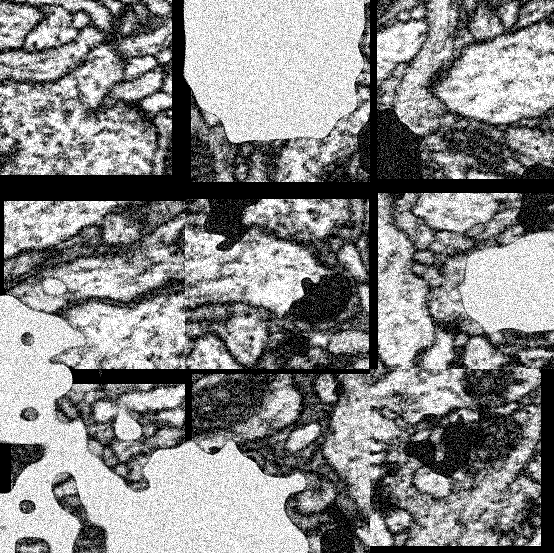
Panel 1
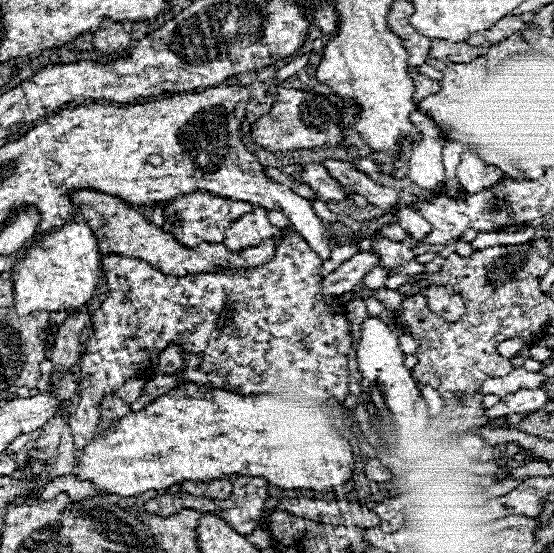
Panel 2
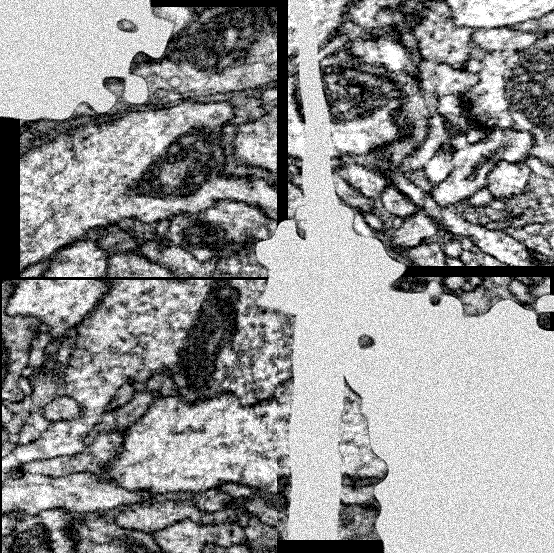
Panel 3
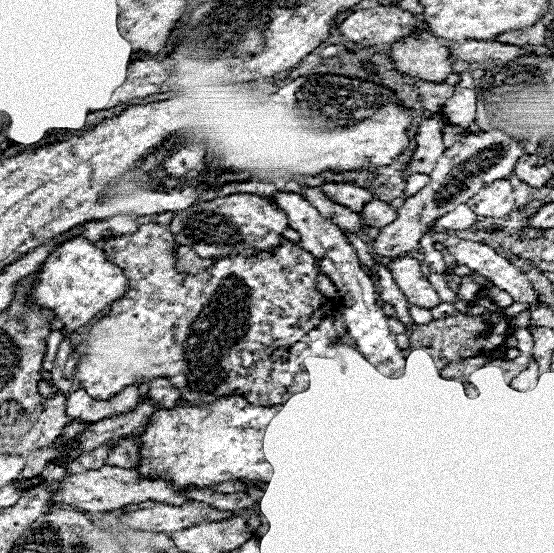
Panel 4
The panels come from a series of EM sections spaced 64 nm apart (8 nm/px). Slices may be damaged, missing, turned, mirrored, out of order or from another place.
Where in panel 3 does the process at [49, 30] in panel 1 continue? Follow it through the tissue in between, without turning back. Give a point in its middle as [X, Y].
[248, 325]

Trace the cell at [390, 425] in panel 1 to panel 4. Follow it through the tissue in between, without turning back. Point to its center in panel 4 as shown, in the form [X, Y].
[407, 272]

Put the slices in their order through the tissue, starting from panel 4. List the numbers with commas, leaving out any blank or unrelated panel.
4, 3, 2, 1

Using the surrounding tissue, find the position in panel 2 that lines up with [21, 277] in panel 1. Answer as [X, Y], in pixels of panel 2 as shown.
[17, 77]

